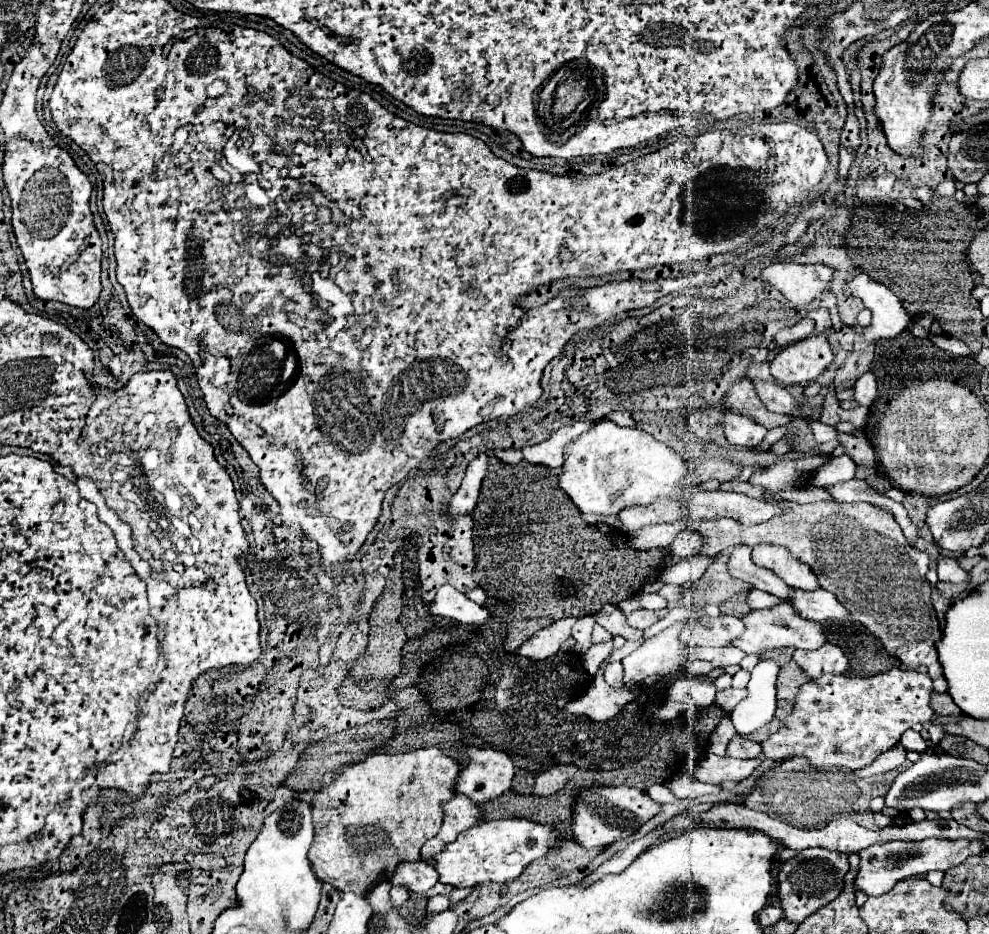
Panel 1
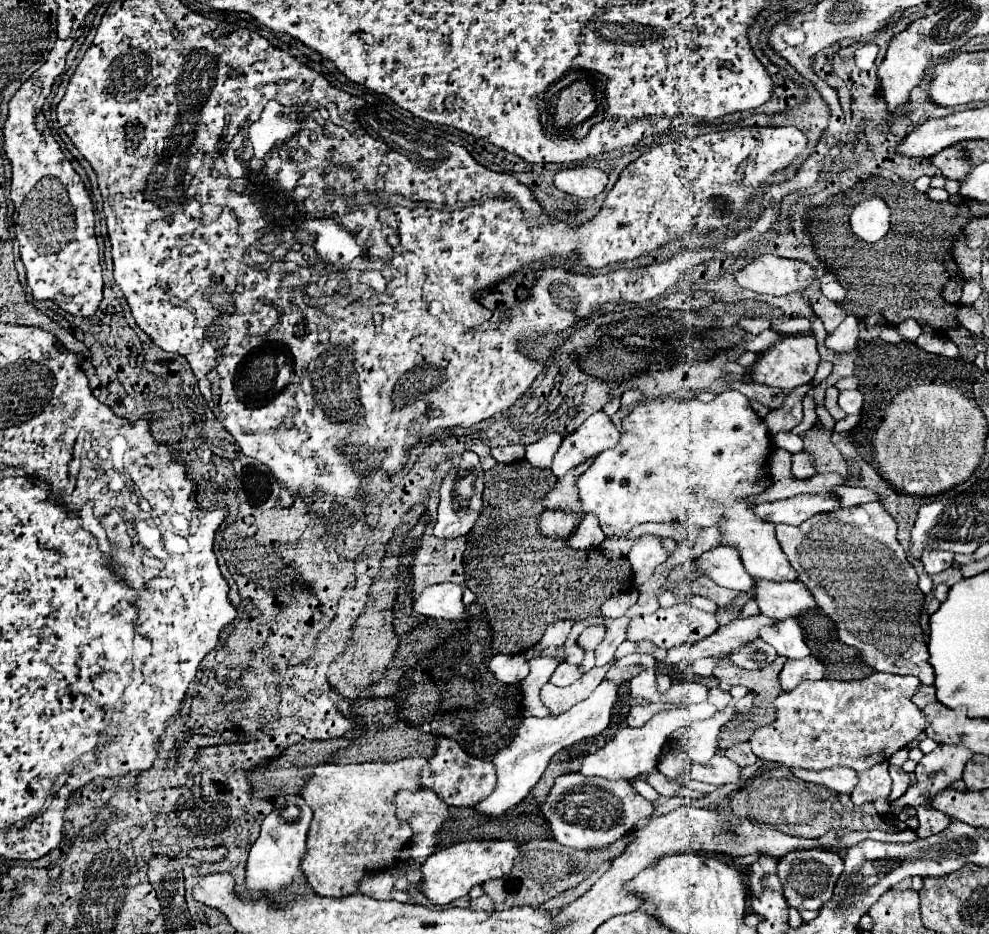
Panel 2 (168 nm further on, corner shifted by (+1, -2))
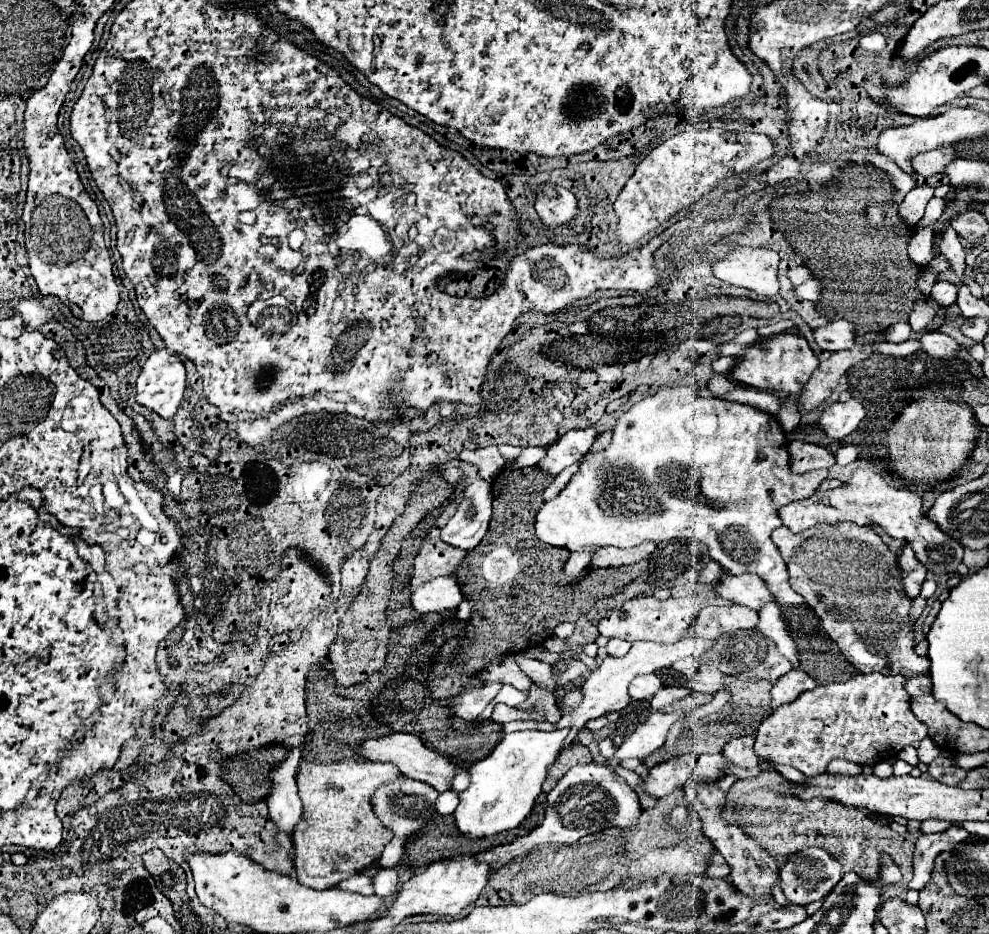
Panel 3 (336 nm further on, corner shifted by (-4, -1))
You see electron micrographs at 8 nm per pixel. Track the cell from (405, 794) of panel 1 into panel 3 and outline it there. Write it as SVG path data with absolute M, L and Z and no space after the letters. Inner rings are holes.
M341 759L335 763L301 761L297 787L303 803L303 817L293 831L293 867L301 885L329 889L341 879L361 873L371 863L379 861L393 833L375 817L369 799L379 785L391 783L397 777L401 777L401 773L391 763L357 759Z

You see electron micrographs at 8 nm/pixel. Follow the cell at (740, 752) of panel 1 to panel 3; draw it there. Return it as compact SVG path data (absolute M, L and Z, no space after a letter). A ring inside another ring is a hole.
M753 737L731 739L723 747L723 753L727 759L731 759L739 767L757 767L759 765L759 757L753 751Z

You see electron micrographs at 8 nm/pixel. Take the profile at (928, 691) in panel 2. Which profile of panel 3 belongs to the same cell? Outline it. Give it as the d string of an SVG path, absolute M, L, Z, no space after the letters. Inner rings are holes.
M923 675L923 677L911 677L911 679L907 679L905 691L907 691L911 697L929 693L929 691L931 691L931 677L929 677L929 675Z

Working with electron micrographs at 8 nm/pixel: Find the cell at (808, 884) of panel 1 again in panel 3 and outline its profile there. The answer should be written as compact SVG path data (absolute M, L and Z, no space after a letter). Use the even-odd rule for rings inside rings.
M809 847L805 851L799 851L789 857L787 865L779 869L779 883L781 883L781 889L783 889L785 897L789 899L789 903L809 905L813 901L827 897L831 893L831 889L839 883L841 875L843 875L841 863L837 863L827 851L823 851L819 847Z

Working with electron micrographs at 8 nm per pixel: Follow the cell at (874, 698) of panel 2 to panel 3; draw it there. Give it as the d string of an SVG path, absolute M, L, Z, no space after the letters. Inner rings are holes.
M867 673L855 675L845 683L829 683L805 691L759 725L755 753L761 759L791 765L807 777L821 775L833 759L847 759L859 765L887 761L903 747L927 737L927 727L911 713L905 681L903 675Z

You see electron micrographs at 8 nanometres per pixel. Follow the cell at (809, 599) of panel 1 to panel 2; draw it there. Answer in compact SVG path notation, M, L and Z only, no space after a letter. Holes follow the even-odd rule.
M758 580L754 598L760 606L760 614L776 620L798 618L800 614L818 606L814 604L814 596L810 596L810 590L802 582Z

